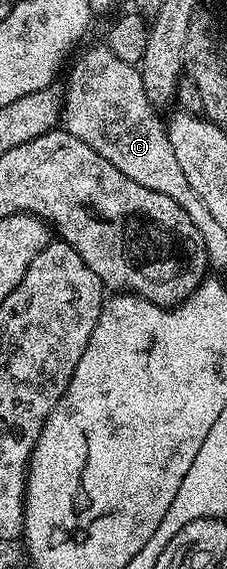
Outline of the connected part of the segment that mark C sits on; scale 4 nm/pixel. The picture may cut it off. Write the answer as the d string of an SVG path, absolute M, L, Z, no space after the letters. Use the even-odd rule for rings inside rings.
M105 44L95 46L79 56L80 54L76 57L78 60L71 70L69 82L63 92L63 124L66 131L91 146L97 154L111 162L111 166L122 171L133 182L139 183L139 186L170 197L181 209L186 210L187 216L194 224L197 220L205 220L207 206L198 194L191 190L190 183L180 169L179 160L170 144L168 129L164 121L156 116L156 107L147 98L140 69L136 65L120 61Z

